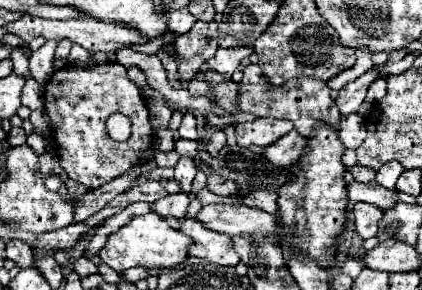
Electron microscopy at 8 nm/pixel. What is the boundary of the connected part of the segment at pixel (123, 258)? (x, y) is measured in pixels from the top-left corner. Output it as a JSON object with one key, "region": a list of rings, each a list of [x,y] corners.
{"region":[[[144,214],[134,218],[130,224],[122,226],[118,232],[110,234],[98,256],[116,272],[124,272],[126,268],[132,268],[132,266],[174,268],[186,260],[188,246],[190,246],[190,238],[180,234],[180,230],[174,230],[172,226],[168,226],[168,222],[162,216]]]}

